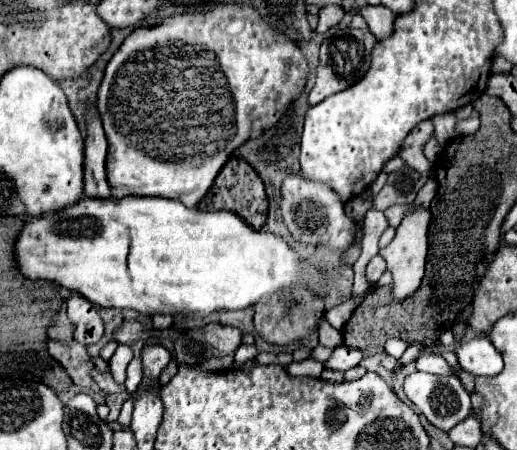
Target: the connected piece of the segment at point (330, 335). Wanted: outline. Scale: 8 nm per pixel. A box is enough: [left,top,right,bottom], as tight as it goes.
[318,319,342,347]

